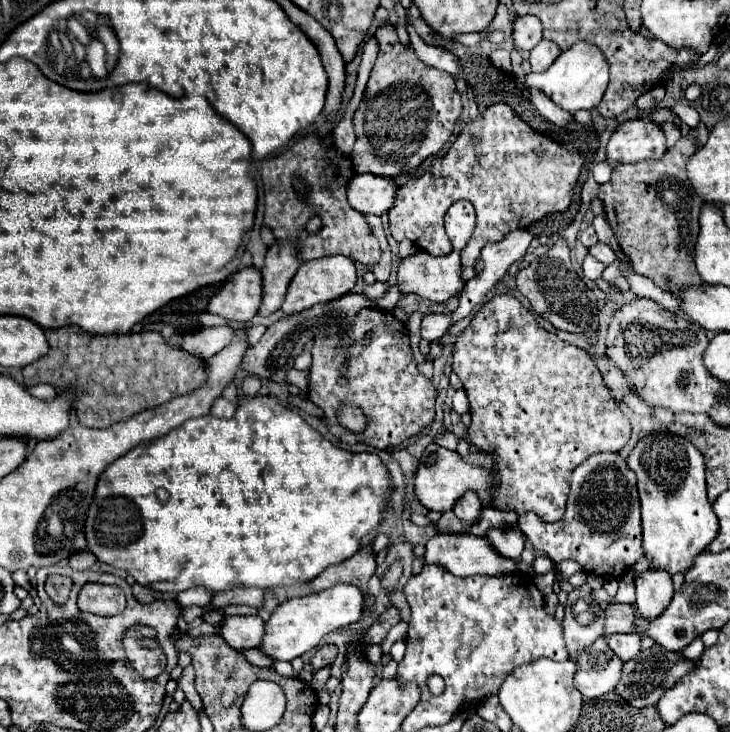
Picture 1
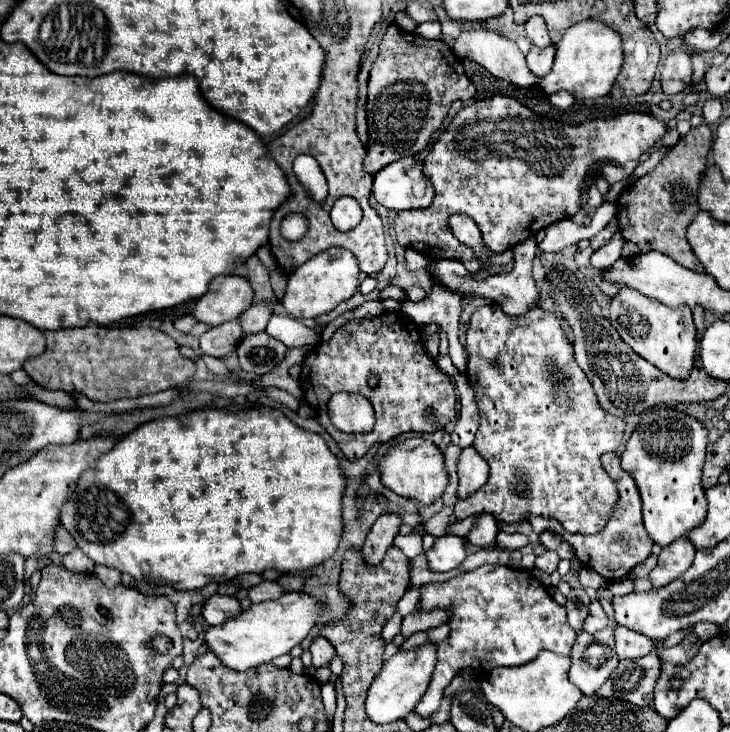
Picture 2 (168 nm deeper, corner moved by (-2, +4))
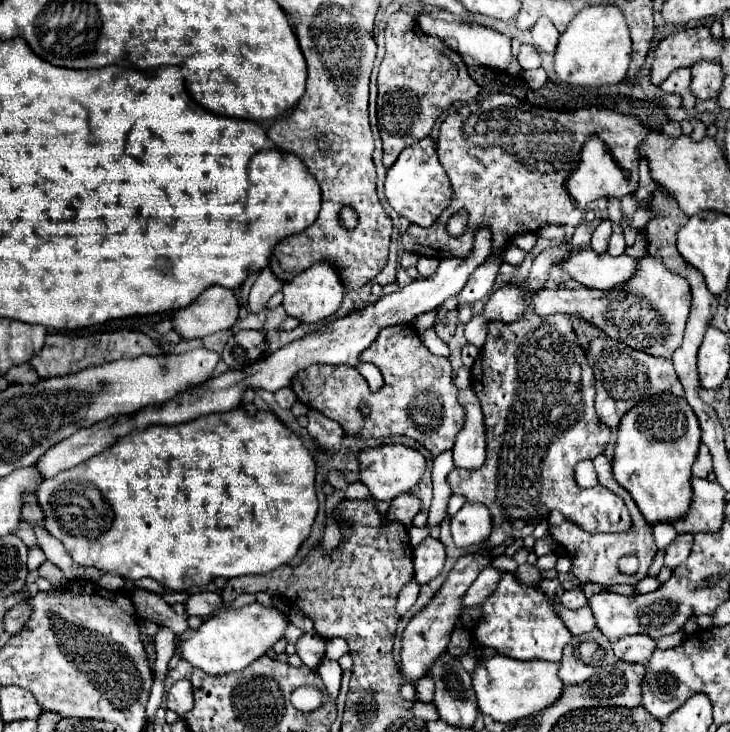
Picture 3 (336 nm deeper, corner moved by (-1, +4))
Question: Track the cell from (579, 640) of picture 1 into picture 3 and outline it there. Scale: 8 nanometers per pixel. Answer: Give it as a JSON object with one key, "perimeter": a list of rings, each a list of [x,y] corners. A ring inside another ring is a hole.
{"perimeter":[[[575,586],[571,590],[565,590],[565,594],[559,598],[559,602],[571,610],[577,610],[577,608],[583,608],[589,600],[583,594],[583,586]]]}

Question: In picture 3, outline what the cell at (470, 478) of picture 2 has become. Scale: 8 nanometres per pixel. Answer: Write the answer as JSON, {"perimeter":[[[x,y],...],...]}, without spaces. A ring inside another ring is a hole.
{"perimeter":[[[471,388],[459,392],[459,404],[465,410],[465,422],[455,438],[453,460],[457,468],[475,470],[485,462],[485,424],[479,398]]]}

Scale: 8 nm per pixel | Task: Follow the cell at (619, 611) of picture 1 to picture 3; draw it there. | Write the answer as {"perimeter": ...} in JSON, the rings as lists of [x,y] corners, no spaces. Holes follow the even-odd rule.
{"perimeter":[[[549,600],[549,602],[555,608],[555,614],[563,620],[563,624],[567,626],[567,630],[573,636],[581,636],[595,628],[595,618],[593,618],[593,612],[589,606],[579,608],[579,610],[569,610],[569,608],[559,606],[559,600]]]}

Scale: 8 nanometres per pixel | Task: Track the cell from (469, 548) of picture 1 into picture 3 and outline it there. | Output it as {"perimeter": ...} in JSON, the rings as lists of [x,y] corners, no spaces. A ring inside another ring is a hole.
{"perimeter":[[[427,536],[415,550],[413,550],[413,564],[415,564],[415,580],[419,584],[427,584],[433,580],[443,564],[445,564],[445,548],[439,540]]]}

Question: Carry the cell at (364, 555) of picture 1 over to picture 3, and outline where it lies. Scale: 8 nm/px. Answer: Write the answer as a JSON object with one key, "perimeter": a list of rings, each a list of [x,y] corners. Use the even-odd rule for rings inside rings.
{"perimeter":[[[405,492],[403,496],[397,496],[395,500],[393,500],[393,504],[391,504],[391,508],[389,508],[389,516],[391,518],[397,518],[401,524],[405,524],[405,526],[411,526],[411,522],[413,522],[413,518],[421,512],[421,508],[423,508],[423,504],[421,504],[421,500],[415,496],[415,494],[411,494],[411,492]]]}

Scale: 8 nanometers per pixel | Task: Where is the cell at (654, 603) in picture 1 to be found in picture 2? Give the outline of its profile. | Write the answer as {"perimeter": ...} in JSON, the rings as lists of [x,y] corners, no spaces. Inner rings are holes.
{"perimeter":[[[680,538],[664,548],[658,556],[658,564],[648,574],[652,588],[664,588],[664,584],[680,578],[692,566],[694,554],[696,550],[688,538]]]}

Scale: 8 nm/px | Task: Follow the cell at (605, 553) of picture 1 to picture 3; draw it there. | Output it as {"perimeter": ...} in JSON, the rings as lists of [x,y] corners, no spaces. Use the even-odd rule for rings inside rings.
{"perimeter":[[[599,454],[595,456],[593,460],[593,466],[595,466],[595,472],[597,472],[597,480],[601,486],[609,488],[611,492],[619,494],[623,498],[623,502],[627,504],[629,512],[631,512],[631,518],[633,518],[633,528],[629,532],[623,532],[623,534],[589,534],[589,532],[583,532],[581,528],[563,528],[563,522],[557,522],[557,526],[553,522],[549,522],[549,532],[551,536],[567,550],[569,558],[571,558],[571,574],[581,582],[593,582],[593,584],[599,584],[603,588],[607,586],[615,586],[615,584],[637,584],[639,580],[647,578],[647,570],[657,554],[657,546],[655,546],[655,538],[653,538],[653,526],[647,524],[647,520],[643,518],[643,514],[639,512],[637,504],[633,502],[631,494],[621,488],[615,480],[613,480],[613,472],[611,472],[611,462]],[[625,554],[633,554],[639,558],[639,572],[633,574],[633,576],[627,576],[627,574],[621,574],[617,570],[617,562],[621,556]]]}

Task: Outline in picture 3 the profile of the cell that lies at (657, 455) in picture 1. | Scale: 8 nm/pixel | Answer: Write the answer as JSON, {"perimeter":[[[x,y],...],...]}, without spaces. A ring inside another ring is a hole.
{"perimeter":[[[659,394],[641,400],[635,408],[629,408],[623,414],[623,420],[617,426],[617,442],[615,442],[615,458],[613,458],[613,476],[615,480],[633,496],[641,514],[649,524],[655,522],[673,522],[683,516],[691,506],[691,464],[697,458],[697,450],[701,444],[701,430],[695,412],[687,404],[685,398]]]}

